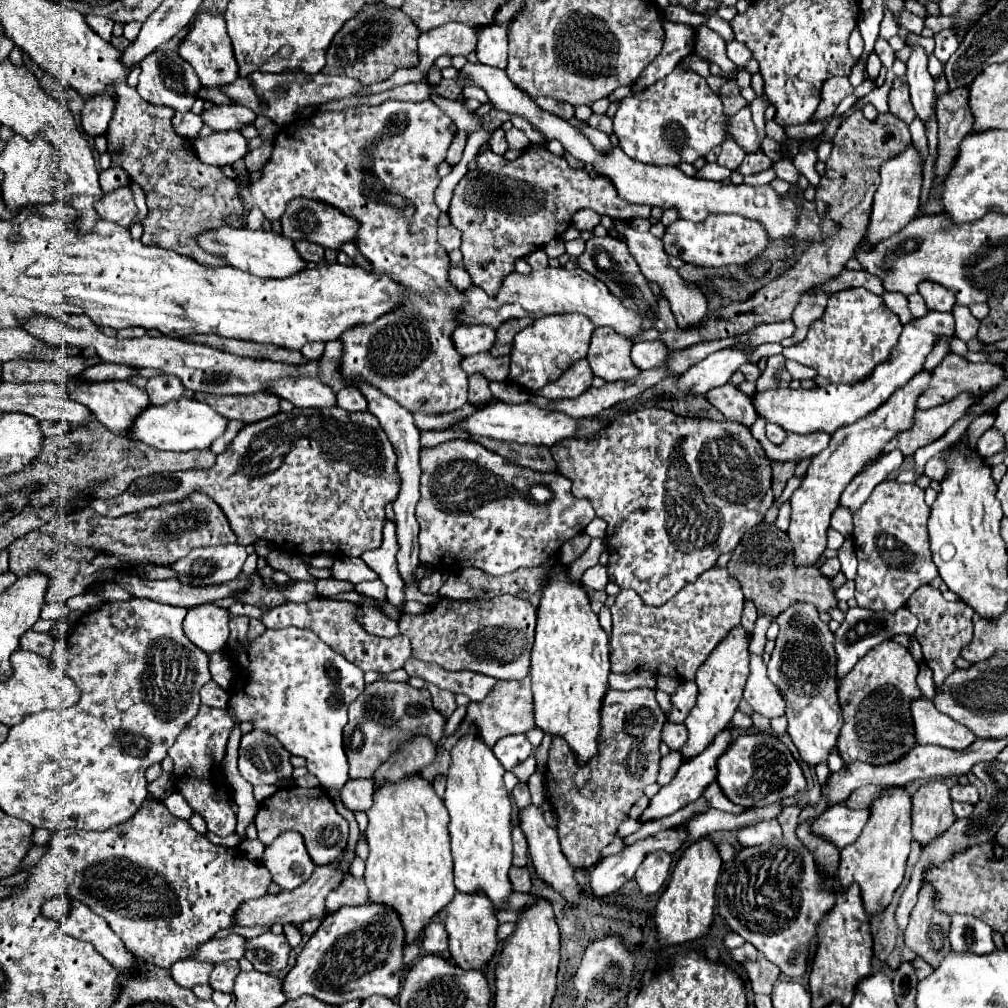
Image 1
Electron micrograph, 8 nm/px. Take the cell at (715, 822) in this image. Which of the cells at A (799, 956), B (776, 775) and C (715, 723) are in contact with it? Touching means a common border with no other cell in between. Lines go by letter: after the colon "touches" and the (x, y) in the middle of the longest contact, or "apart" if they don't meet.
A: touches (780, 811)
B: touches (762, 806)
C: apart

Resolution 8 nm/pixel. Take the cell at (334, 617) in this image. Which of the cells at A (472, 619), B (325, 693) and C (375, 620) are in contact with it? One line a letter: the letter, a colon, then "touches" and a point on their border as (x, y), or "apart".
A: touches (410, 641)
B: touches (323, 641)
C: touches (371, 632)

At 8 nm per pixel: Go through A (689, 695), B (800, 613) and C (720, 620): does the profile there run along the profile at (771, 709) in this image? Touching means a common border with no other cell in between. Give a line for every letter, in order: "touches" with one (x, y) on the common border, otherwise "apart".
A: apart
B: touches (778, 690)
C: apart

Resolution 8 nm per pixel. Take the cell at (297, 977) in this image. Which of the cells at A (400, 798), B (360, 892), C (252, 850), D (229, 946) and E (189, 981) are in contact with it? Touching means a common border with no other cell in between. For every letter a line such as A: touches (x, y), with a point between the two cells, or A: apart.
A: touches (396, 912)
B: touches (346, 904)
C: apart
D: apart
E: apart

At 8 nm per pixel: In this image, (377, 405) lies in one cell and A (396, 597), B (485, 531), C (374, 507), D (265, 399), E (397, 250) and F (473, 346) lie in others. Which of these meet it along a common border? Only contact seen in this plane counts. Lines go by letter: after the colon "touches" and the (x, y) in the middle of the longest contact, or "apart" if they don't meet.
A: touches (397, 552)
B: touches (416, 505)
C: touches (393, 451)
D: apart
E: touches (386, 396)
F: apart

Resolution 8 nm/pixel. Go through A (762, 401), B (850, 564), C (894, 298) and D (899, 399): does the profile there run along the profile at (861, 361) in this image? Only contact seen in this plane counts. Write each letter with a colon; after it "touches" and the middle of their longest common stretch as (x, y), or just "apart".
A: touches (875, 368)
B: apart
C: touches (892, 311)
D: apart

